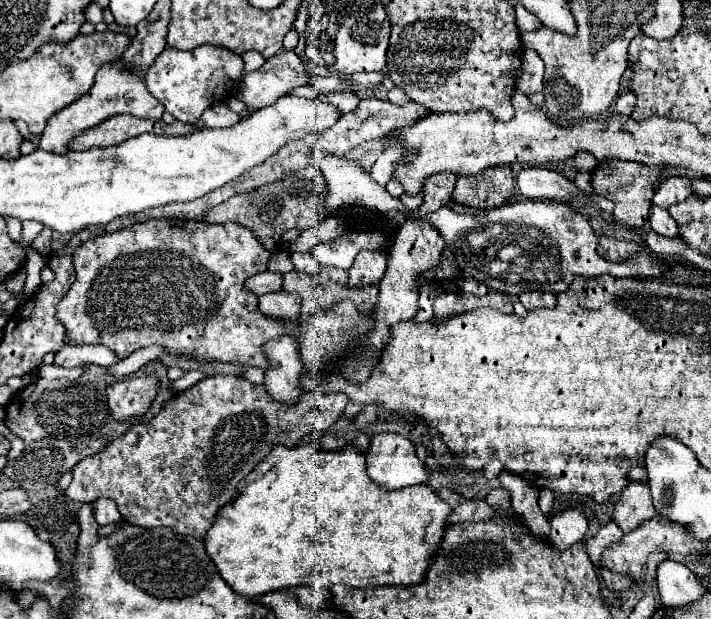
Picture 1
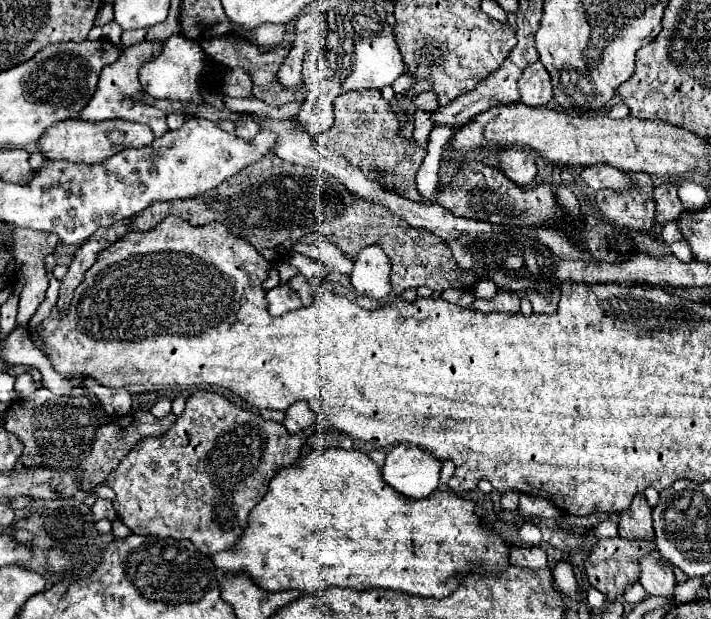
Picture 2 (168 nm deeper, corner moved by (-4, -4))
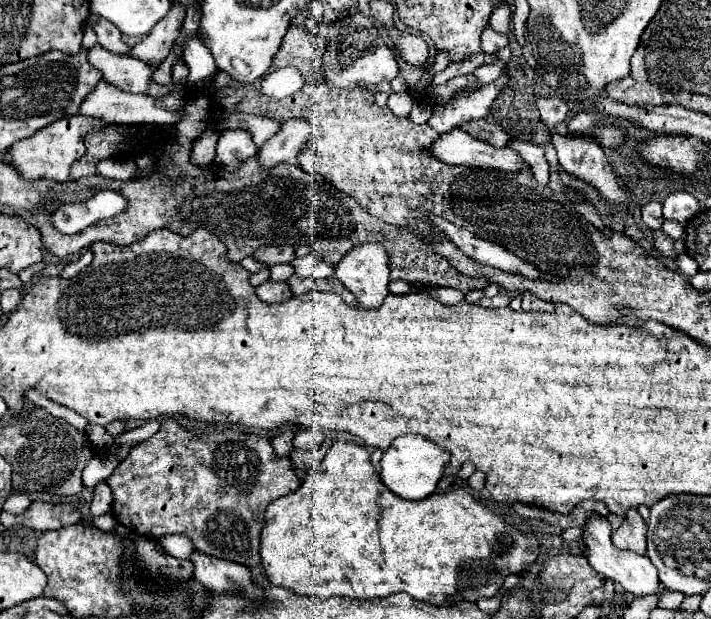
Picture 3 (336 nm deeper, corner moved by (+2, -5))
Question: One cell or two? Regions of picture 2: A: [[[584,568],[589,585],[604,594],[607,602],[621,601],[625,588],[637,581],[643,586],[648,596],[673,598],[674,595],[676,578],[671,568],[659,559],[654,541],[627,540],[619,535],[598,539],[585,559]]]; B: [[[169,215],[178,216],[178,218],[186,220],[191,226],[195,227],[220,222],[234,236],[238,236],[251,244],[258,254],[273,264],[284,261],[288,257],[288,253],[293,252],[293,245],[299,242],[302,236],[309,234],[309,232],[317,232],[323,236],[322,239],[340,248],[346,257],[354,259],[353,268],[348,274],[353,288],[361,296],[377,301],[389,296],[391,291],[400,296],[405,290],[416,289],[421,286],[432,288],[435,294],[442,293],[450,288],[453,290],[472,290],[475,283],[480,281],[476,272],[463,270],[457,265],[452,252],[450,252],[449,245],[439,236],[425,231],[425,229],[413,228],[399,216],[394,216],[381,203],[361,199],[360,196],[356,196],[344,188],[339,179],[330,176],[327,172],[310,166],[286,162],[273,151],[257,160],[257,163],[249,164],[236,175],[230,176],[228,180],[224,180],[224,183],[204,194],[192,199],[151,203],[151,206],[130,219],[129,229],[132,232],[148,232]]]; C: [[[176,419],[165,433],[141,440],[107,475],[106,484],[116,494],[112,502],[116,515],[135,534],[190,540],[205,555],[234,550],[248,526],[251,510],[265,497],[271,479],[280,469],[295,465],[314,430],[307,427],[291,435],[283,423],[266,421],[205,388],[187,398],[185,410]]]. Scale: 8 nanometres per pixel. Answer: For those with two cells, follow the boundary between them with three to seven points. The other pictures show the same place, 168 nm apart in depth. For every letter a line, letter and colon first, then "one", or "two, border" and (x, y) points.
A: two, border (657, 555), (649, 553), (643, 555), (637, 561), (639, 570), (638, 580)
B: two, border (354, 258), (364, 246), (376, 244), (386, 254), (390, 262), (389, 278), (392, 290)
C: one

